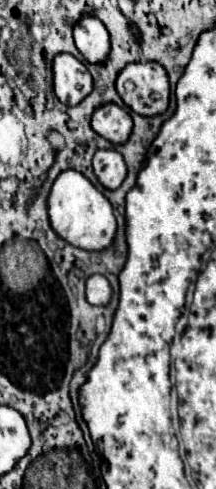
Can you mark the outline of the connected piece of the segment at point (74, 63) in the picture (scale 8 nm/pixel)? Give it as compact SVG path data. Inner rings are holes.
M59 53L53 59L55 95L65 105L77 105L93 89L93 77L87 67L69 53Z

